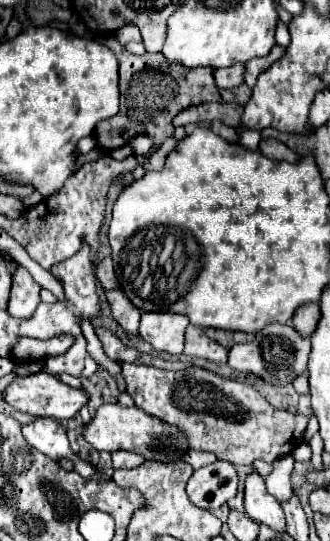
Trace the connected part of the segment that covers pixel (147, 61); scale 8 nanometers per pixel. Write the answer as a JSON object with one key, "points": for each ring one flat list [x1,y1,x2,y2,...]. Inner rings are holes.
{"points":[[108,35,98,39,98,43,104,43,108,49,114,51,116,59,120,61,120,111,104,119,96,125,96,141,104,149,116,149,126,143,130,143,136,135,150,135,156,145,164,143,174,133,174,125,170,123,182,109,188,109,198,103,218,101,220,93,214,83,214,75,210,67,196,67,196,69,184,69,184,67,168,67,164,63,164,57,160,53,144,53,144,55,132,55,122,47,116,39,116,35],[142,83,142,89,130,89,140,87,134,85]]}

